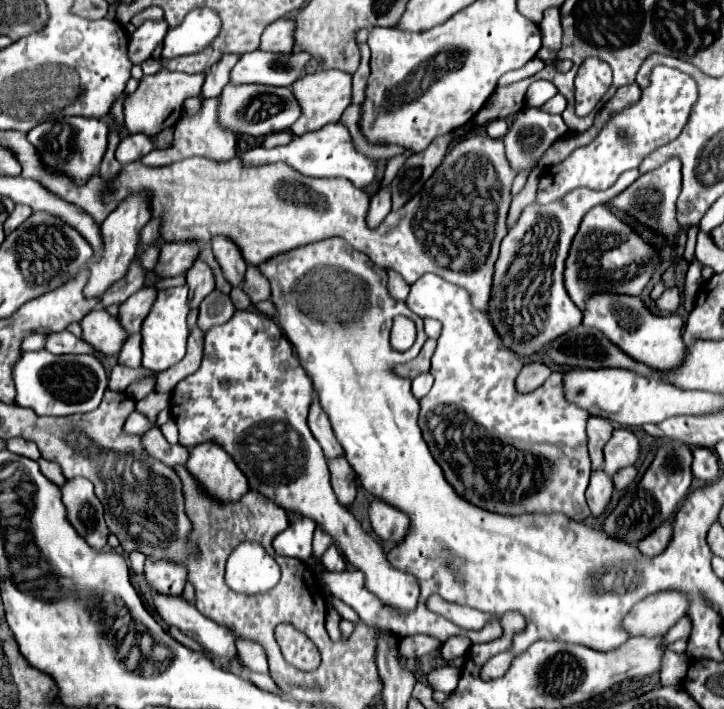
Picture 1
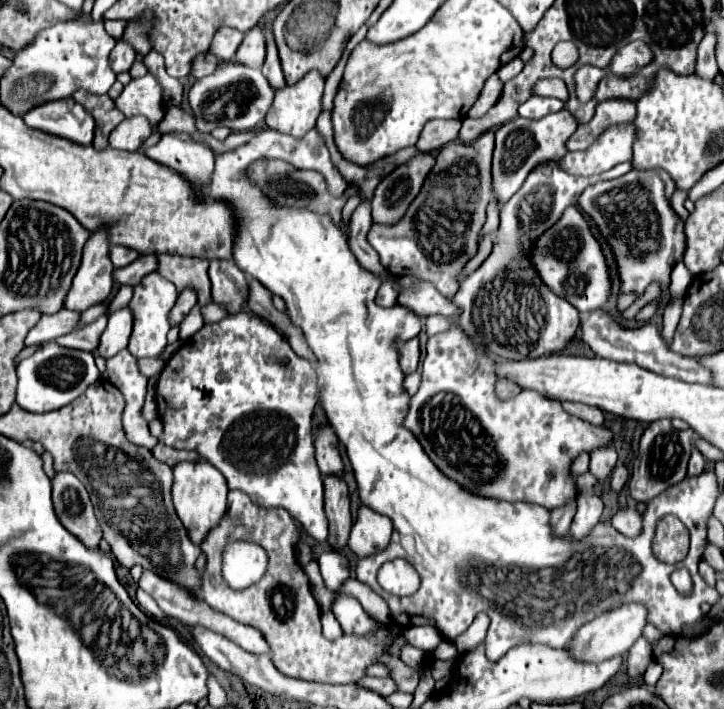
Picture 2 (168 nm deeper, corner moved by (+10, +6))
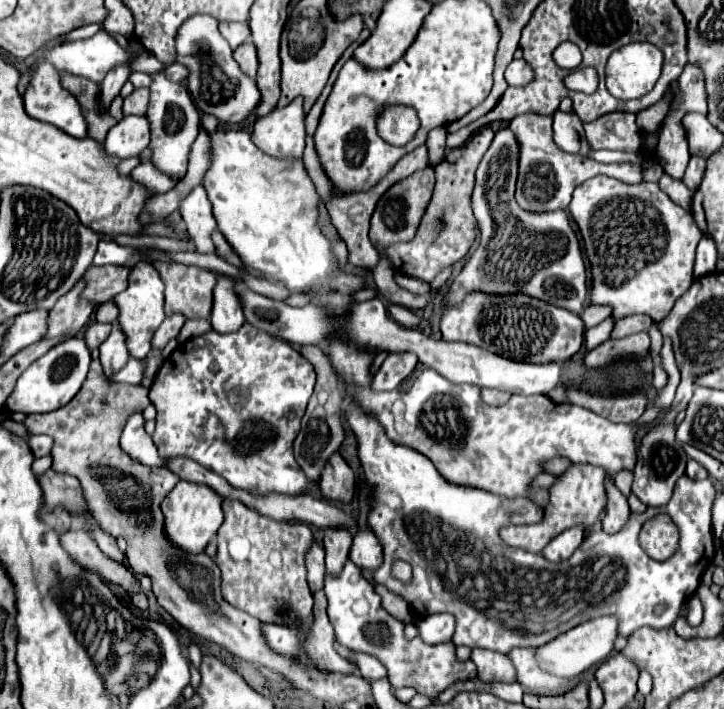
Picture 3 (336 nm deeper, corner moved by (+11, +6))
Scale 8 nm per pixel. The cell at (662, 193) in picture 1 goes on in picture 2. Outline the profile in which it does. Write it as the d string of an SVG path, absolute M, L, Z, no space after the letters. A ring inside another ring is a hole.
M632 169L624 177L598 181L596 185L586 187L576 205L582 213L592 217L600 235L612 249L620 277L620 293L642 297L646 287L656 281L662 289L662 295L656 301L662 303L668 295L672 267L682 261L686 251L684 221L670 207L662 179L654 171Z

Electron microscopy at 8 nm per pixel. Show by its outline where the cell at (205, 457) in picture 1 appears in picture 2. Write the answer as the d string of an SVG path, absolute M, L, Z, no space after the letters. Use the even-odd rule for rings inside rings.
M196 461L196 463L180 463L174 467L174 483L172 483L172 503L176 509L176 515L180 517L182 525L188 531L188 537L200 545L210 529L222 521L226 513L226 495L228 495L228 485L226 479L210 467L208 461Z

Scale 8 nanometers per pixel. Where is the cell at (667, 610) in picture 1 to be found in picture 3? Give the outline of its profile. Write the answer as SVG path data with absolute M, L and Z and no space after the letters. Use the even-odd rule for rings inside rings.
M597 617L591 619L587 623L581 623L573 629L569 629L567 633L559 635L557 639L549 641L547 645L537 649L537 661L539 665L557 675L557 677L577 677L583 671L587 671L589 667L603 663L613 651L615 651L615 639L619 637L619 621L617 617Z

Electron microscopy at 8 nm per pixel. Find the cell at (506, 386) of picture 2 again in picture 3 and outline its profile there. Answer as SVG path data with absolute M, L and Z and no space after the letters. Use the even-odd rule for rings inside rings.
M483 389L483 391L481 391L481 397L483 397L483 401L489 403L489 405L501 405L501 403L505 403L511 395L505 393L505 391L499 391L499 389Z

